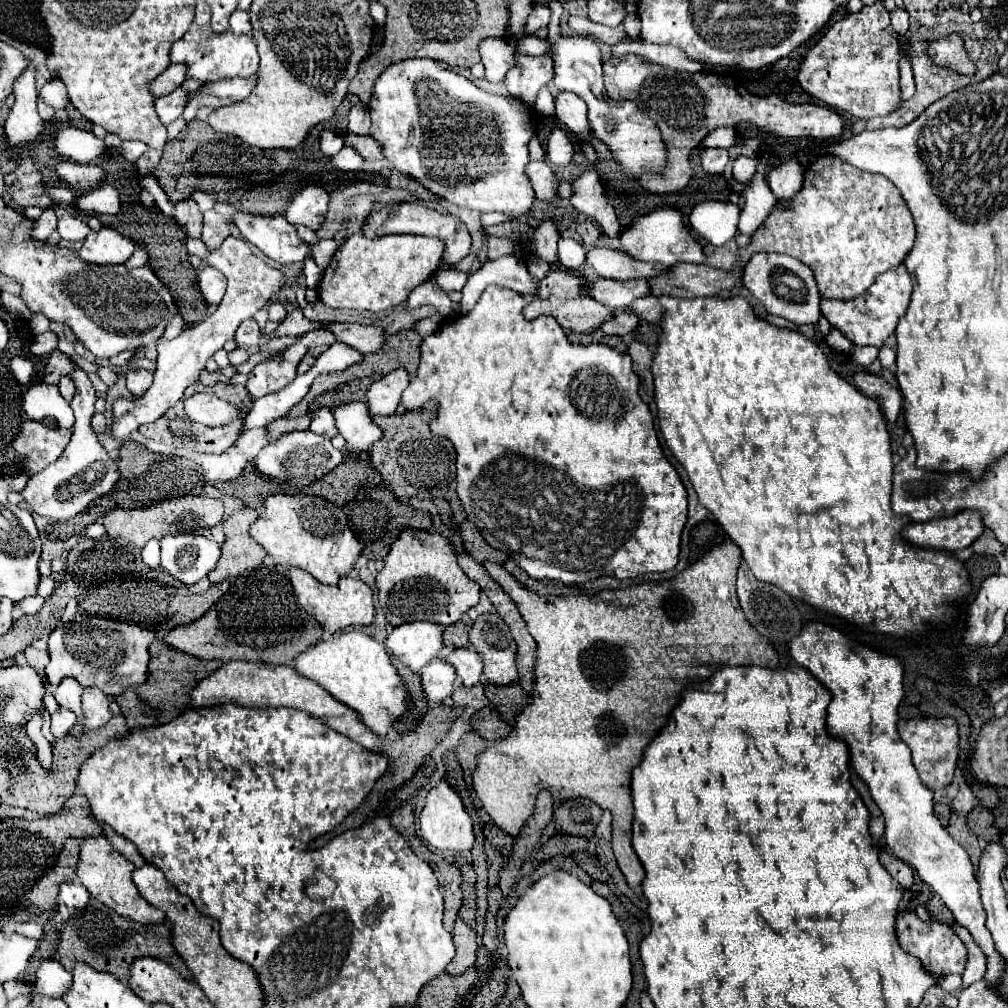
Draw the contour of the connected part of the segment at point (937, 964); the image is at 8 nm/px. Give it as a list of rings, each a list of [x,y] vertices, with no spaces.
[[[901,912],[897,916],[897,936],[899,944],[905,952],[917,956],[923,964],[923,968],[935,976],[947,976],[947,974],[963,974],[965,962],[967,962],[967,950],[965,944],[959,940],[953,928],[945,928],[945,924],[933,920],[933,922],[921,922],[915,912]]]

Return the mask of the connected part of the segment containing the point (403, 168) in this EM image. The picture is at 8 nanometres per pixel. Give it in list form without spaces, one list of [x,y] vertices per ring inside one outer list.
[[[413,58],[389,66],[377,78],[369,114],[371,136],[403,176],[463,208],[505,212],[513,220],[527,216],[535,196],[525,174],[527,144],[537,126],[525,102],[483,92],[431,58]]]

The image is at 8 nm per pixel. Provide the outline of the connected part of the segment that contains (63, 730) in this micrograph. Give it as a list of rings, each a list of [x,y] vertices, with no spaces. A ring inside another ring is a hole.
[[[61,708],[57,714],[51,716],[51,732],[53,732],[53,736],[59,738],[59,740],[65,738],[67,732],[69,732],[69,728],[75,724],[75,720],[77,720],[75,712]]]

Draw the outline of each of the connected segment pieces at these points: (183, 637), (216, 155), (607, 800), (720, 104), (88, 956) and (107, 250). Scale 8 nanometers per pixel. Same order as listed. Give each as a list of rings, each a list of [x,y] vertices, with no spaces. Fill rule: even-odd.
[[[267,554],[265,562],[257,568],[253,568],[253,576],[239,574],[231,582],[229,590],[195,622],[177,626],[175,630],[165,634],[165,642],[177,650],[183,650],[187,654],[193,654],[197,658],[205,660],[221,660],[221,662],[231,662],[231,660],[249,660],[249,662],[271,662],[271,664],[293,664],[295,658],[317,644],[321,640],[323,628],[321,624],[309,616],[297,602],[293,586],[289,582],[289,574],[285,568],[277,566],[273,558]]]
[[[337,112],[331,120],[327,120],[325,124],[319,124],[317,128],[311,130],[307,144],[301,144],[289,152],[289,150],[253,148],[235,136],[217,134],[207,122],[201,122],[195,126],[191,124],[189,126],[191,134],[185,140],[175,138],[165,144],[161,162],[157,164],[153,176],[159,180],[161,188],[165,190],[165,194],[171,202],[187,200],[193,190],[203,190],[203,192],[227,190],[229,202],[239,212],[261,214],[261,216],[281,216],[285,212],[285,208],[289,206],[289,198],[293,198],[293,194],[297,194],[297,190],[301,190],[301,186],[307,186],[311,182],[309,178],[323,176],[323,182],[325,180],[343,182],[347,178],[347,174],[337,174],[331,168],[329,158],[319,150],[321,130],[341,130],[345,126],[347,126],[345,112]],[[307,146],[309,146],[309,162],[307,162]],[[253,184],[257,184],[257,188],[241,190],[241,188],[253,186]]]
[[[727,540],[671,580],[643,582],[625,590],[605,590],[597,594],[595,602],[585,594],[539,596],[521,586],[503,566],[485,562],[485,570],[513,598],[527,622],[529,634],[537,642],[533,700],[519,714],[513,734],[493,742],[479,756],[473,774],[473,788],[495,826],[509,836],[517,836],[533,816],[537,794],[543,788],[549,790],[559,804],[569,798],[589,798],[613,814],[613,850],[617,864],[629,888],[641,888],[645,870],[631,846],[631,770],[643,760],[645,746],[669,722],[669,714],[681,700],[681,688],[685,688],[687,682],[707,680],[721,666],[763,666],[773,670],[779,664],[771,642],[757,634],[737,602],[735,580],[739,564],[741,550]]]
[[[627,54],[623,58],[613,58],[603,64],[605,72],[605,88],[613,100],[633,100],[641,110],[645,110],[655,124],[659,126],[663,140],[669,152],[669,164],[663,174],[645,174],[637,182],[657,194],[677,192],[687,186],[691,178],[691,164],[689,152],[697,148],[703,138],[721,126],[735,126],[737,122],[751,122],[761,132],[777,138],[777,140],[791,140],[791,138],[839,138],[843,132],[843,118],[825,106],[803,104],[793,106],[779,96],[753,96],[743,86],[737,84],[733,78],[731,84],[723,84],[721,74],[713,72],[679,72],[669,70],[657,64],[647,62],[641,56]]]
[[[95,898],[89,900],[87,908],[77,910],[69,918],[59,942],[59,962],[65,966],[65,970],[73,970],[75,962],[87,962],[91,968],[99,972],[109,972],[121,982],[129,980],[129,966],[133,964],[133,960],[143,956],[159,958],[173,966],[183,978],[195,980],[185,962],[181,960],[181,956],[177,954],[177,950],[173,948],[171,928],[167,924],[137,924],[129,918],[119,916]]]
[[[103,226],[101,230],[91,230],[87,234],[85,244],[79,250],[79,256],[85,262],[93,264],[125,264],[133,252],[133,240],[129,240],[113,228]]]

